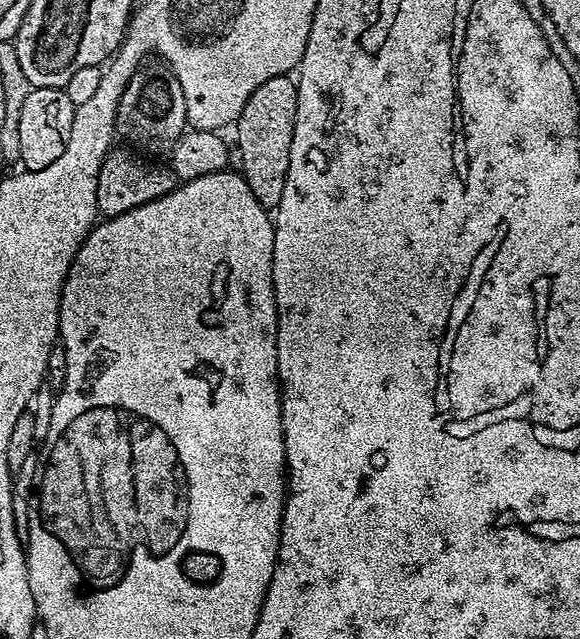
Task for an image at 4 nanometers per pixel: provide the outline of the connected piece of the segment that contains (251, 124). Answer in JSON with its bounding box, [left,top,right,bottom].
[233,76,298,211]

